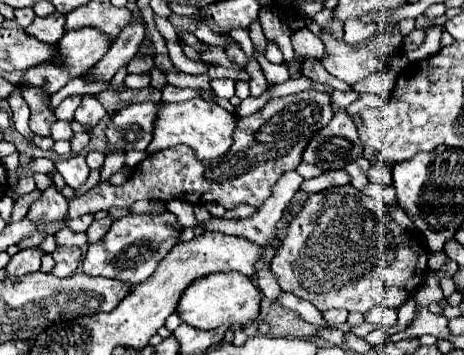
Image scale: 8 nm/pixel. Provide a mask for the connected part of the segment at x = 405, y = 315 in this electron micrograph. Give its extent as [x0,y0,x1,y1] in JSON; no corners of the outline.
[386,298,416,335]

